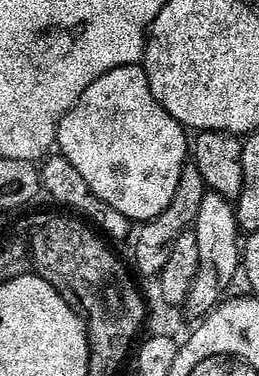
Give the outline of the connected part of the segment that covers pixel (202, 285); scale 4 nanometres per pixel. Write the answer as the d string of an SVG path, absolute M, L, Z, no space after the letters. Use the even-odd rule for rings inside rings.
M206 191L203 202L199 202L199 214L193 219L192 229L195 242L199 246L199 266L195 270L195 278L191 282L191 290L187 294L183 311L189 316L204 317L221 303L229 283L238 279L242 267L242 241L239 239L237 214L234 205L223 194ZM238 236L238 240L237 240ZM225 292L225 293L224 293Z

